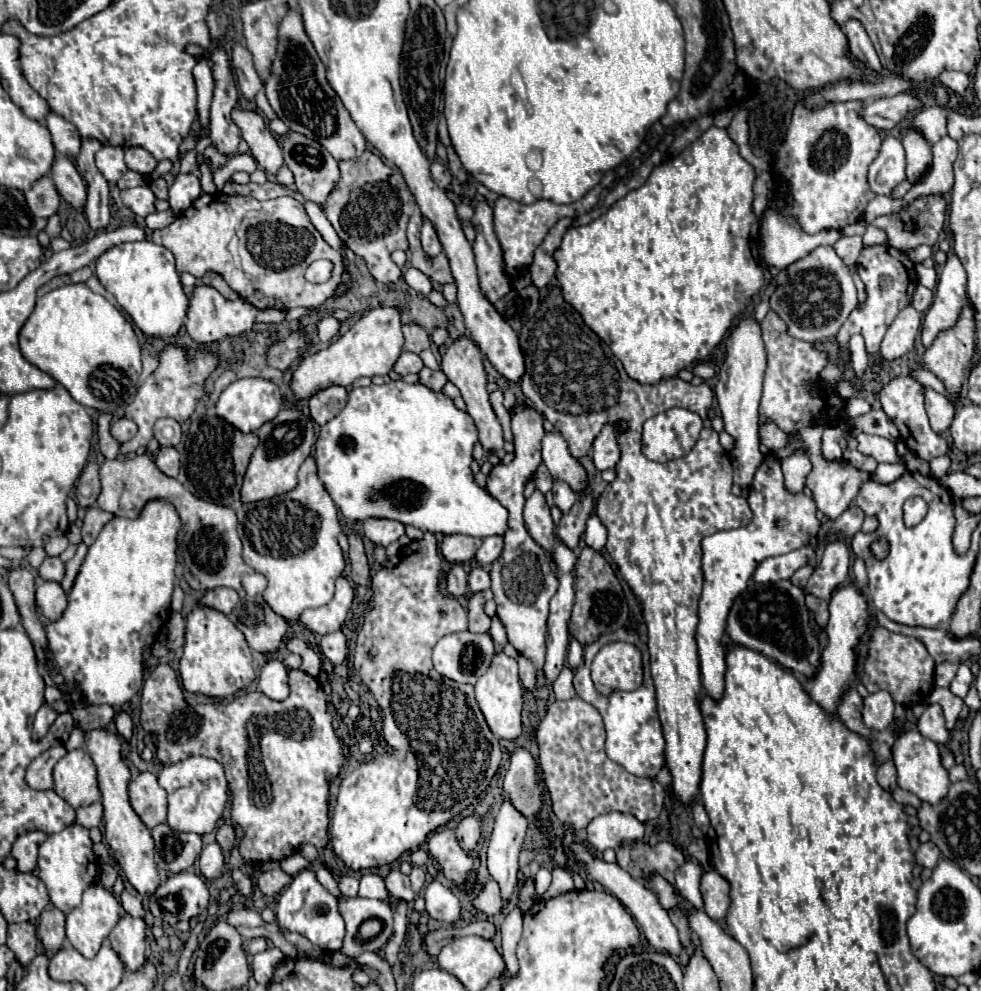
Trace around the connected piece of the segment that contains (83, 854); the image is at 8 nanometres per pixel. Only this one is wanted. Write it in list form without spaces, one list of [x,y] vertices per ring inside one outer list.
[[[72,824],[62,832],[50,834],[42,844],[40,844],[40,854],[38,854],[38,870],[40,870],[40,880],[46,884],[48,894],[52,904],[68,914],[72,908],[80,904],[82,892],[96,882],[98,876],[98,858],[92,850],[92,840],[88,836],[88,830],[80,824]]]

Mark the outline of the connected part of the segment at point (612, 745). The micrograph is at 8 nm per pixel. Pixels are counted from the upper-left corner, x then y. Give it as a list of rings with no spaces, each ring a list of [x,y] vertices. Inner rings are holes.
[[[624,628],[612,634],[602,636],[598,642],[590,644],[584,648],[584,662],[576,668],[574,674],[574,688],[576,694],[592,704],[604,718],[604,726],[606,726],[606,754],[610,760],[618,762],[622,768],[626,768],[630,774],[634,776],[646,776],[646,778],[654,778],[658,774],[658,770],[664,766],[664,734],[662,734],[662,726],[658,720],[658,710],[656,710],[656,690],[650,678],[650,666],[648,666],[648,648],[644,642],[640,642],[638,634],[634,632],[626,632]],[[616,640],[624,640],[630,642],[634,646],[640,648],[642,652],[642,660],[644,660],[644,684],[636,690],[636,692],[612,692],[608,696],[602,696],[596,692],[592,678],[590,678],[590,662],[596,656],[596,652],[608,644],[608,642],[616,642]]]

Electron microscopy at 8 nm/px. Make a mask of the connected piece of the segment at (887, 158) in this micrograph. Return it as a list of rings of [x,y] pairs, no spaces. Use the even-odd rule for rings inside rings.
[[[886,136],[880,148],[878,158],[870,164],[870,172],[868,172],[868,182],[870,188],[876,194],[892,194],[892,190],[906,180],[904,174],[906,168],[906,158],[904,158],[904,146],[896,136]]]

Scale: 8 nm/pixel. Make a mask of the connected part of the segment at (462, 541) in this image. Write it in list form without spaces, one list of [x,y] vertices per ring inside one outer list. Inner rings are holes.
[[[450,534],[450,536],[444,536],[442,540],[442,556],[448,562],[456,562],[456,564],[470,562],[476,550],[480,548],[480,544],[482,544],[480,538],[464,536],[464,534]]]

